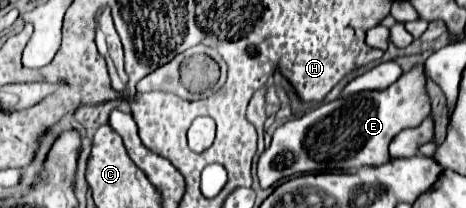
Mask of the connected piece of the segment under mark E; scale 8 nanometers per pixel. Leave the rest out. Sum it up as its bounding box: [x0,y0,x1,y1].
[258,66,430,188]

